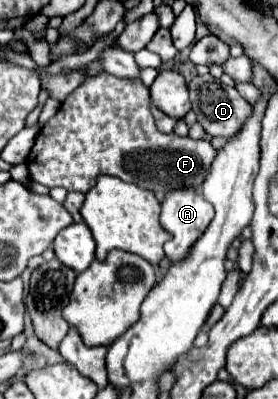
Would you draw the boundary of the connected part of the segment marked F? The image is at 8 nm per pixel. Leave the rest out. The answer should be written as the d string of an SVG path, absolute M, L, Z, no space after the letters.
M99 73L97 77L89 77L81 87L77 87L77 89L63 101L61 109L45 123L45 127L43 127L41 133L37 135L35 145L33 145L33 149L31 149L29 157L27 157L27 167L29 167L29 173L31 173L31 181L41 183L41 185L45 185L45 187L49 187L49 189L51 189L51 187L65 187L67 191L87 193L87 191L95 185L95 181L97 181L99 175L115 175L115 177L119 177L119 179L123 179L123 181L127 181L127 183L135 183L135 185L139 185L139 187L143 187L143 189L169 193L169 191L173 191L173 189L183 189L183 187L193 187L193 189L201 187L203 181L205 181L205 177L209 175L209 169L211 169L211 163L213 163L215 155L217 155L217 151L213 149L213 145L211 145L209 141L195 141L195 139L191 139L191 137L179 137L179 135L175 135L175 133L165 135L165 133L161 133L161 131L155 127L155 119L153 119L153 115L151 115L149 87L145 87L139 77L133 77L133 79L125 77L125 79L123 79L123 77L115 77L115 75L109 75L109 73Z

